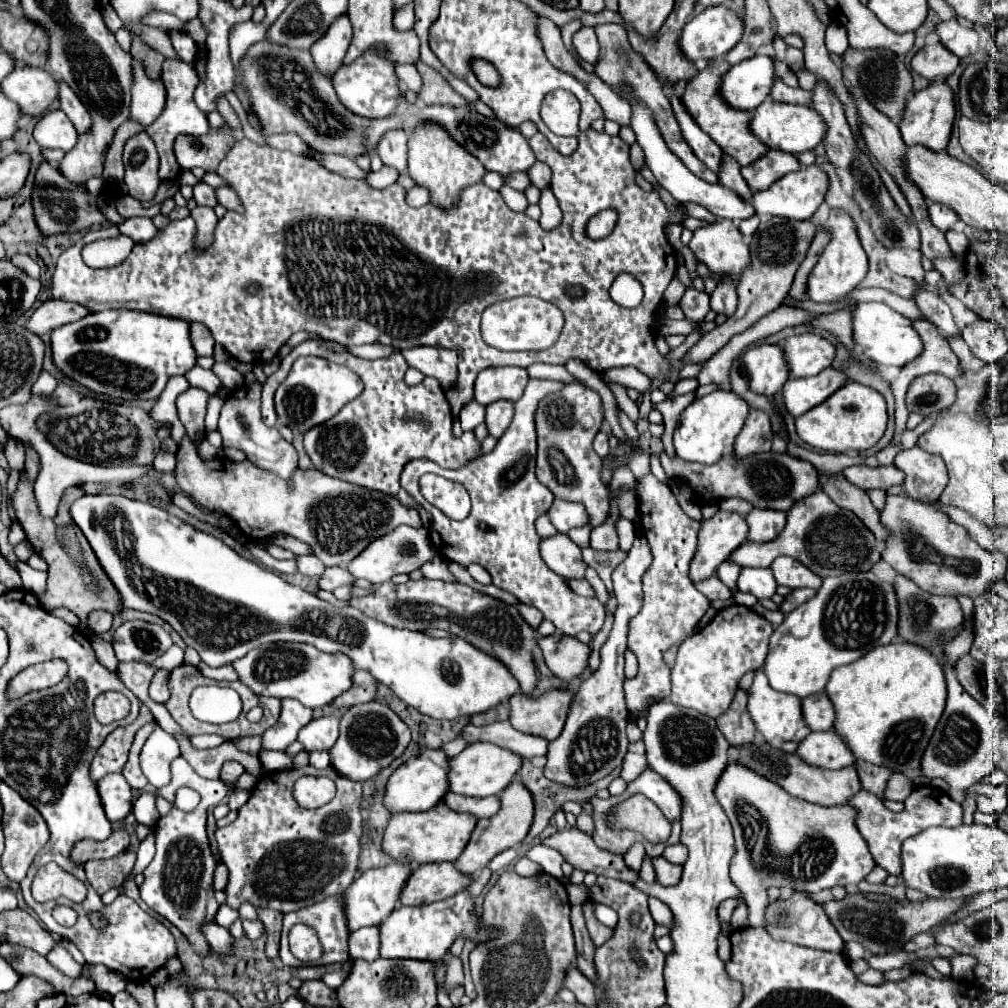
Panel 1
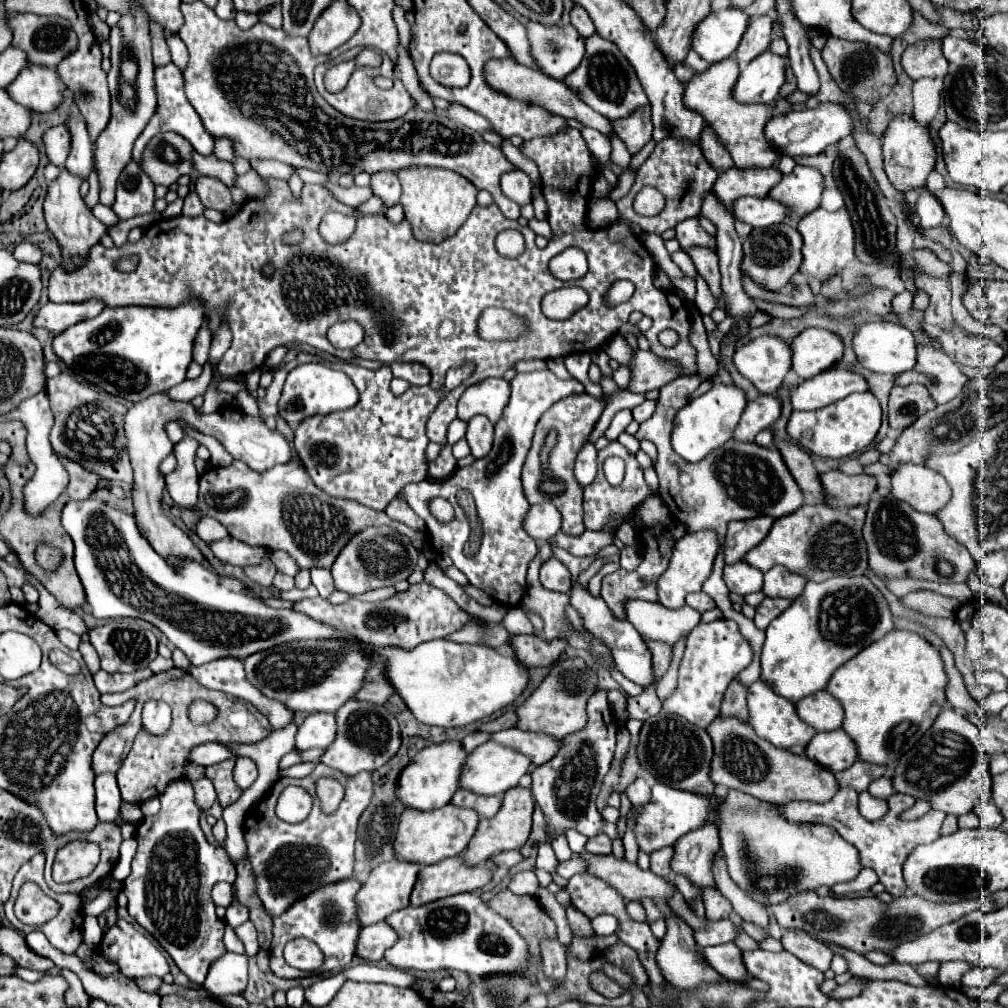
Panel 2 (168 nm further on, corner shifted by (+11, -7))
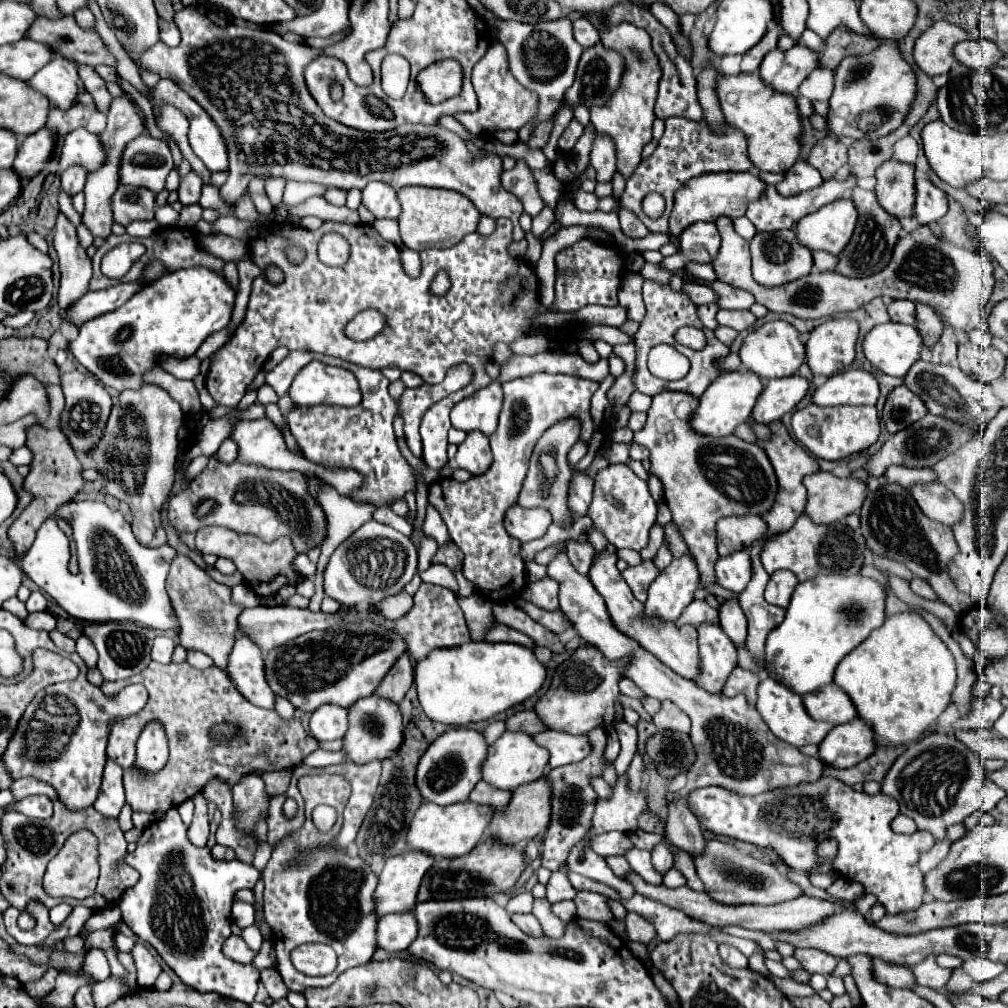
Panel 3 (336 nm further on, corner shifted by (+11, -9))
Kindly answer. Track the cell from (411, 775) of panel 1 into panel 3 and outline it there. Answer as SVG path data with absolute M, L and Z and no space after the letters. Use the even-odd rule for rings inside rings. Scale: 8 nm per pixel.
M451 728L445 734L441 734L421 756L417 764L417 776L415 786L423 800L447 806L455 802L467 800L467 794L471 792L471 786L475 786L481 780L481 764L487 756L487 742L481 732L467 730L467 728Z

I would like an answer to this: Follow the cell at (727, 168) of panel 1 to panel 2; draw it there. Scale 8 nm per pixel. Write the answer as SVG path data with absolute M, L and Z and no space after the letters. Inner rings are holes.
M705 122L703 132L701 132L701 150L705 154L705 158L711 162L711 166L715 166L719 172L725 172L727 168L733 166L733 160L727 152L727 148L721 144L721 140L717 140L713 128L709 128L709 124Z

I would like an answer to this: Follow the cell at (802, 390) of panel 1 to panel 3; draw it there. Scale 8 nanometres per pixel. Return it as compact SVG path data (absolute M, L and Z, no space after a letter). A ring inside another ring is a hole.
M847 370L833 374L811 394L811 402L817 406L875 404L877 398L879 384L875 376L865 370Z

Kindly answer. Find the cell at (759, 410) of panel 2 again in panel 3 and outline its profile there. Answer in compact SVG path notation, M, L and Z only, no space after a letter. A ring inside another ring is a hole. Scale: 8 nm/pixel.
M801 376L775 378L767 382L765 390L757 398L751 420L765 426L775 420L781 420L783 414L791 412L803 400L807 390L809 390L809 382Z

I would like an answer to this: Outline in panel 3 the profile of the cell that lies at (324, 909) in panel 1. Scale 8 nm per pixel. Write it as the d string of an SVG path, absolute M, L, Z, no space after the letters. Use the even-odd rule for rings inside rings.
M305 776L299 780L299 792L305 798L305 824L301 830L283 840L275 850L267 868L263 870L265 890L263 890L263 906L265 920L273 928L275 954L277 954L277 970L283 976L285 984L293 992L303 992L309 986L329 986L341 970L359 966L369 962L375 952L375 906L373 906L373 890L377 886L377 876L373 870L361 860L351 858L343 850L329 848L329 842L335 838L341 826L341 814L349 800L351 788L343 776ZM327 804L337 810L337 822L331 832L321 832L313 820L311 812L315 806ZM305 942L323 942L329 944L337 952L337 968L329 976L311 978L297 972L289 960L289 954L295 946Z

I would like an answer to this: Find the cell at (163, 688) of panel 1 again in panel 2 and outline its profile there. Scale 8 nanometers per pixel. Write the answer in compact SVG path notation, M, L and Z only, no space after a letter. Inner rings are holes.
M149 700L143 706L143 730L151 736L165 736L171 726L171 708L165 702Z

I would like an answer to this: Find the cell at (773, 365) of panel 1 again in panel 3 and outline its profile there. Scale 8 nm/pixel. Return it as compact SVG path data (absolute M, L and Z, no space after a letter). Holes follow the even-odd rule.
M775 320L775 322L767 322L761 328L749 332L749 336L741 344L739 358L749 372L757 374L759 378L763 378L763 382L767 382L771 378L793 376L797 372L797 368L803 364L805 346L799 338L799 332L791 324L787 324L783 320Z

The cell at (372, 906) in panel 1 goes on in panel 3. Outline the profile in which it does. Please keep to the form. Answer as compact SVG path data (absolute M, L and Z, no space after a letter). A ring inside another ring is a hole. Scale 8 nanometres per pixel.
M415 850L387 858L379 874L379 884L373 892L375 914L385 916L393 912L411 910L417 904L415 896L421 878L431 868L431 864L431 856Z

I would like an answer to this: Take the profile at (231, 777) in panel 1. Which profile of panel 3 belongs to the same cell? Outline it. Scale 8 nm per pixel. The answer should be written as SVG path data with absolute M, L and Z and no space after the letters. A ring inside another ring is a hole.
M197 794L197 796L193 796L193 802L195 802L195 814L193 814L193 822L189 826L189 838L197 846L203 846L207 842L207 836L209 836L207 800L203 798L203 794Z

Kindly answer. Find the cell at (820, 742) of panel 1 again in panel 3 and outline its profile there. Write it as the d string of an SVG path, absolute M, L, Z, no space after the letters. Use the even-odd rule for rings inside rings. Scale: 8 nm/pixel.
M859 718L835 726L819 744L819 758L833 768L851 768L863 762L875 750L871 728Z

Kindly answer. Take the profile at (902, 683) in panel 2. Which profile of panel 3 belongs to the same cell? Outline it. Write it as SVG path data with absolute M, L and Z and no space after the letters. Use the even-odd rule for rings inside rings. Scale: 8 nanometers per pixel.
M903 612L889 616L879 630L871 632L867 642L861 642L851 654L847 654L847 658L843 658L843 662L835 668L833 682L851 698L857 708L857 716L871 726L875 744L897 748L915 742L951 704L951 692L955 688L955 660L943 640L919 614Z

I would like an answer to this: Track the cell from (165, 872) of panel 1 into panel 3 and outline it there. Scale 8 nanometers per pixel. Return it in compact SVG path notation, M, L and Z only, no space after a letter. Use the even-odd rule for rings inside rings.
M177 808L165 812L163 820L151 822L141 838L137 840L137 850L125 856L127 864L133 866L141 876L133 888L127 888L119 900L123 912L123 922L145 942L149 942L159 956L173 968L173 972L199 992L217 992L227 998L237 998L239 1002L253 1002L259 982L259 970L251 964L237 964L223 956L221 946L231 934L231 898L241 888L253 888L259 872L239 860L215 860L207 846L199 848L189 842L187 826L183 824Z

